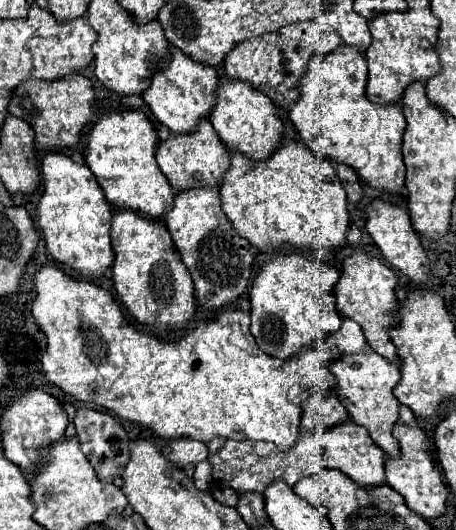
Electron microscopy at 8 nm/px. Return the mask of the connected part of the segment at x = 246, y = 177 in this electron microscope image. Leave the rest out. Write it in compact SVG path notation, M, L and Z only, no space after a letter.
M286 141L280 145L268 161L250 161L238 153L232 153L232 165L224 175L220 187L222 209L230 219L236 233L250 241L260 253L278 253L284 249L312 249L312 251L336 251L346 247L346 233L350 229L350 213L346 191L328 159L318 159L310 153L302 141Z

